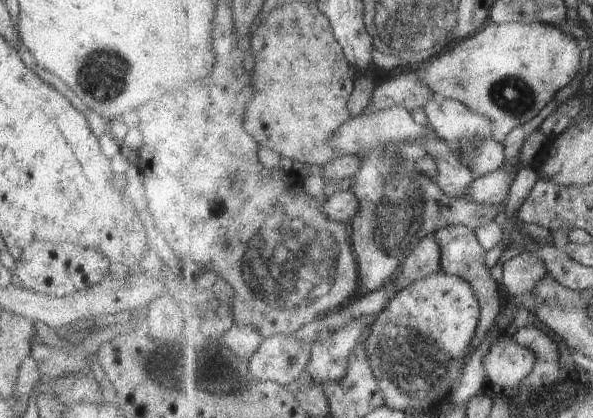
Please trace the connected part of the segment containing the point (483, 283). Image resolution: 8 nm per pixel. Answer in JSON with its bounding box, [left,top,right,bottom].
[435,226,506,361]

